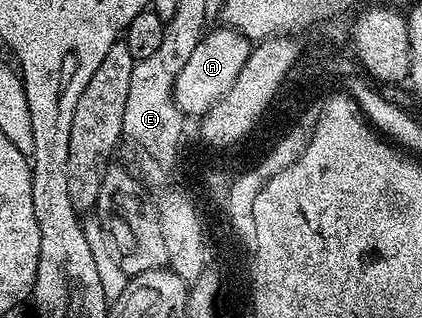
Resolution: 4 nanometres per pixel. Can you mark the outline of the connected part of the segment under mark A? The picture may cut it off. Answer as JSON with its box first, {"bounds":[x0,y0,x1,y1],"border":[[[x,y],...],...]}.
{"bounds":[174,26,251,118],"border":[[[218,26],[215,32],[207,31],[176,78],[174,103],[179,110],[187,117],[194,118],[201,117],[203,112],[207,112],[229,90],[232,82],[236,82],[244,62],[248,62],[251,47],[251,41],[236,28]]]}

